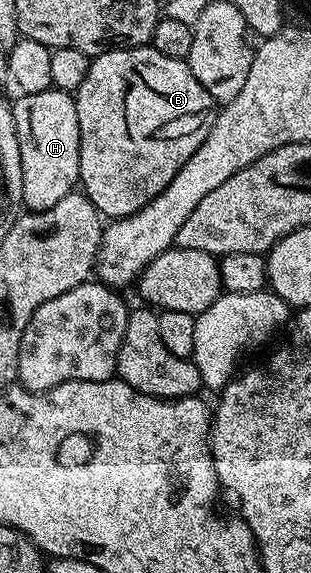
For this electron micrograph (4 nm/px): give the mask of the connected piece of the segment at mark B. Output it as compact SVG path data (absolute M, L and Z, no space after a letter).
M149 44L134 46L128 50L107 50L104 54L94 55L91 58L89 72L85 76L85 80L81 80L79 89L74 91L73 97L77 108L79 135L81 136L79 186L82 193L86 194L88 200L94 204L95 209L107 220L133 216L141 208L145 208L145 204L149 204L158 194L165 192L165 188L169 188L169 180L173 180L173 176L177 176L177 172L181 172L181 164L185 164L185 160L189 160L189 156L193 156L193 152L197 152L197 148L201 148L205 136L209 136L209 132L215 126L216 111L211 110L213 100L209 96L209 92L205 92L205 88L201 88L197 76L193 76L186 61L173 56L161 56L161 52L157 52Z

